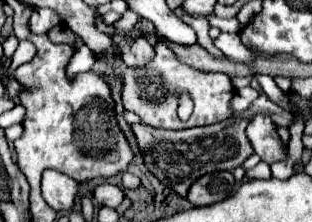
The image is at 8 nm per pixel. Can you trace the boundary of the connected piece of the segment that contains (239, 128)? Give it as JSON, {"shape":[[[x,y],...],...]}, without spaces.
{"shape":[[[253,78],[251,87],[254,87],[260,95],[258,99],[238,117],[230,117],[226,121],[214,123],[214,125],[206,125],[206,127],[192,127],[192,129],[182,129],[182,131],[166,131],[166,129],[156,129],[144,123],[136,123],[132,125],[132,131],[136,133],[138,139],[138,147],[144,155],[144,163],[146,167],[170,189],[174,189],[180,197],[186,197],[188,187],[202,175],[212,173],[212,171],[222,171],[228,169],[232,171],[234,167],[242,165],[244,159],[248,159],[254,151],[246,151],[246,133],[244,133],[244,123],[248,123],[254,115],[258,113],[266,113],[273,119],[277,126],[288,128],[293,121],[293,115],[289,111],[285,111],[282,107],[278,107],[274,101],[270,101],[266,97],[266,93],[262,91],[262,87],[258,85],[258,81]]]}

